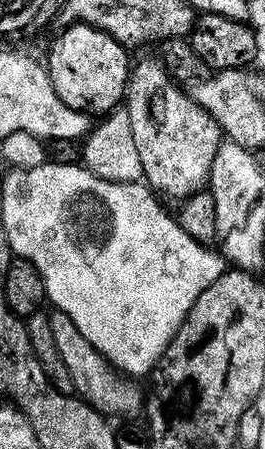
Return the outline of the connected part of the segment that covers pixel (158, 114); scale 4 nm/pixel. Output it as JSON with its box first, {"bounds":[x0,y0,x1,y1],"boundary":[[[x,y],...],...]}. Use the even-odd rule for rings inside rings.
{"bounds":[123,57,223,200],"boundary":[[[156,57],[145,58],[142,62],[134,61],[127,75],[123,109],[127,111],[131,120],[131,136],[135,138],[135,148],[139,150],[144,181],[158,195],[166,194],[169,198],[185,200],[190,194],[206,189],[212,161],[217,149],[223,143],[223,133],[219,124],[204,108],[193,102],[184,89],[176,90],[176,88],[181,89],[174,85]]]}

